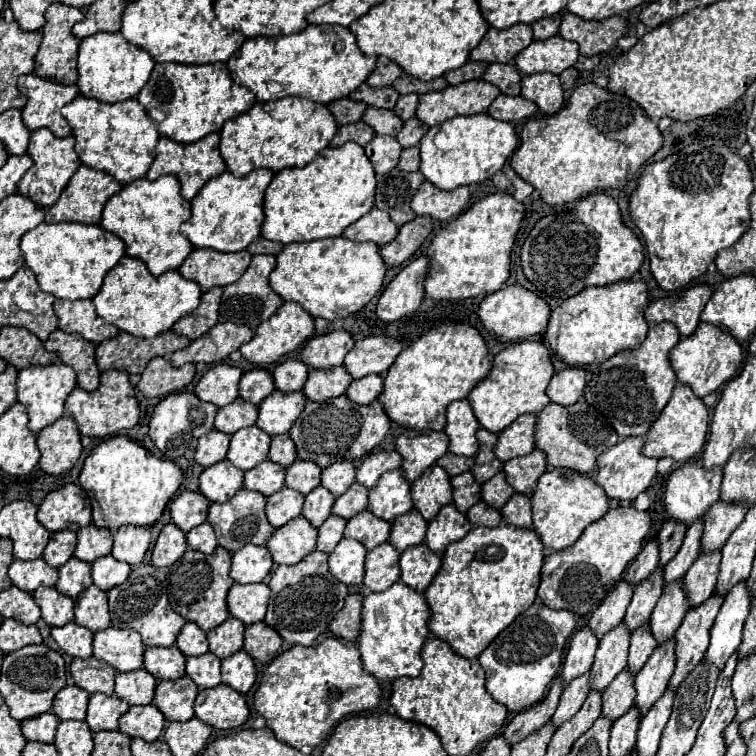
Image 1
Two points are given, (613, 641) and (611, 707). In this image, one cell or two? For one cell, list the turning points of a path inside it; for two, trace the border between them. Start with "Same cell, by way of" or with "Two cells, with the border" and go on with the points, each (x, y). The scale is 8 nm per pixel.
Two cells, with the border (603, 692), (608, 687), (608, 684), (612, 682), (612, 680), (625, 667), (627, 667)

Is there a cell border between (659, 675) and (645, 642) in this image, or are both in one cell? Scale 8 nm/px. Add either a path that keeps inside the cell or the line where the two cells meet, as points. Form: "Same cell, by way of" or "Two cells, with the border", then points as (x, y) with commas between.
Two cells, with the border (635, 675), (642, 669), (642, 666), (644, 666), (644, 664), (648, 661), (650, 654), (654, 652), (656, 646), (658, 646), (659, 643)

